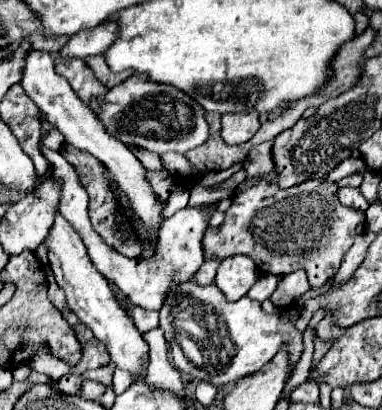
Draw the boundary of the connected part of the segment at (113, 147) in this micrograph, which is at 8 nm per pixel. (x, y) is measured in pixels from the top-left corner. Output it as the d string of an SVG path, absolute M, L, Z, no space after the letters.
M40 50L26 52L20 84L26 92L26 96L40 108L40 112L46 116L46 120L62 132L62 136L68 144L72 144L78 150L90 152L106 166L116 192L124 194L128 198L130 210L140 224L138 234L146 236L146 232L152 232L152 230L158 232L164 222L162 212L166 208L166 202L154 194L154 190L146 178L146 168L142 166L142 162L132 154L132 150L126 144L122 144L118 138L114 138L106 132L104 124L100 120L96 120L96 114L76 96L76 92L72 92L72 86L68 84L68 80L64 80L54 70L54 60L48 52L40 52Z

